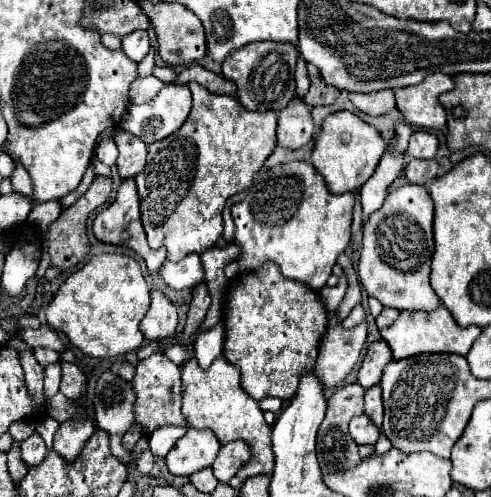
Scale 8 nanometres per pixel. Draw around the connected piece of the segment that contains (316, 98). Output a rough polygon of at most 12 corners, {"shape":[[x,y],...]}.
{"shape":[[308,65],[310,89],[300,97],[308,107],[330,105],[338,97],[336,87],[324,85],[320,71]]}

